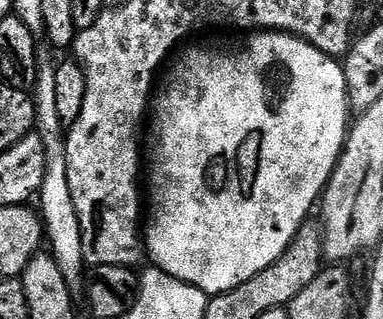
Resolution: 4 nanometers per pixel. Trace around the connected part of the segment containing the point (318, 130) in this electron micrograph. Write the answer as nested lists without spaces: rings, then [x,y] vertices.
[[[261,29],[258,32],[258,35],[251,36],[238,51],[233,47],[189,47],[186,51],[178,50],[172,56],[173,64],[171,59],[164,68],[151,99],[153,144],[147,147],[149,195],[147,191],[143,247],[148,258],[150,255],[153,258],[152,262],[161,271],[179,281],[191,284],[192,287],[198,287],[210,297],[222,295],[225,291],[251,281],[251,277],[263,273],[263,269],[279,261],[279,257],[297,236],[297,230],[302,223],[310,218],[309,210],[312,207],[314,210],[315,204],[322,198],[324,189],[329,184],[329,178],[337,167],[337,159],[345,147],[347,132],[351,126],[349,86],[345,80],[344,66],[334,56],[325,55],[318,47],[311,45],[306,39],[300,39],[298,35],[274,29]]]

